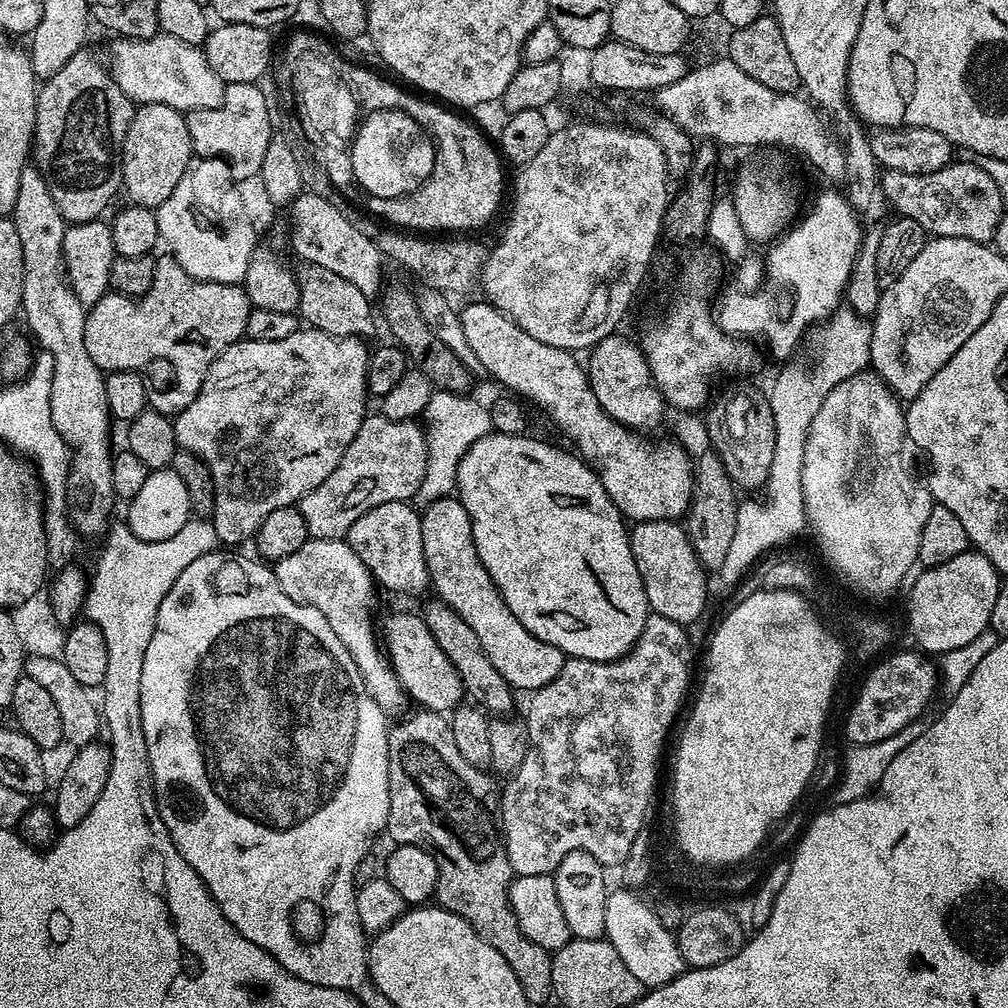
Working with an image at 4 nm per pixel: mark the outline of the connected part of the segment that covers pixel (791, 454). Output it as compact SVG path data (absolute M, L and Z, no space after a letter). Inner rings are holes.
M837 308L823 321L820 330L820 337L816 340L816 361L810 365L785 363L781 367L785 368L772 384L772 392L767 393L770 410L774 410L774 462L770 466L766 491L763 493L764 501L743 503L739 507L733 541L730 542L725 561L718 569L718 576L730 584L736 583L749 569L750 572L761 561L764 552L805 531L802 458L810 422L814 422L814 414L818 414L822 402L835 388L871 365L872 326L852 308ZM800 392L808 392L804 396L804 404L800 404Z

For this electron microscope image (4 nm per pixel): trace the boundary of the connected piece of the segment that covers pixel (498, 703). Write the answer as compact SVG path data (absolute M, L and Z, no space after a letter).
M433 598L422 609L422 615L426 626L430 630L430 634L434 634L434 642L438 642L442 646L442 652L450 658L454 670L458 670L460 681L464 683L465 693L469 697L473 696L471 699L477 705L487 709L489 713L511 713L513 711L511 708L514 689L511 684L508 684L506 678L492 665L486 650L482 648L482 642L478 642L478 634L474 634L474 630L470 630L470 626L466 626L466 622L462 622L460 615L439 598Z

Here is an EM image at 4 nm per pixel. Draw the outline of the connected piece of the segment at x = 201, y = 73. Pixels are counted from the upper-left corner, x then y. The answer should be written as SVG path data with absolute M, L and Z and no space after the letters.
M157 34L148 40L113 39L110 71L114 82L137 105L174 106L185 114L196 108L213 108L222 102L225 83L210 70L203 51L180 38Z

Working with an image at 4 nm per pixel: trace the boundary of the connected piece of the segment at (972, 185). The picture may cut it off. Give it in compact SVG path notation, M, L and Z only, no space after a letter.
M953 162L947 164L942 170L934 170L930 174L902 174L885 171L879 179L879 191L892 203L892 208L896 211L893 213L897 217L905 216L918 222L918 226L922 226L925 233L932 238L945 236L946 238L966 238L988 242L998 230L998 222L1006 214L1006 206L998 194L998 186L994 186L990 174L978 170L978 166L973 164Z

